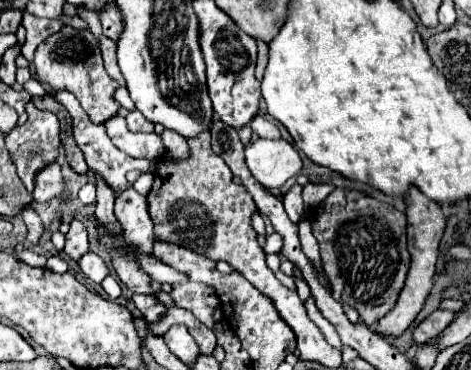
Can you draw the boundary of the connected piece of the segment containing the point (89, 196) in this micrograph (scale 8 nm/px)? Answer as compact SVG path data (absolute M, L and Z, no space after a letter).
M86 183L86 185L80 189L78 199L82 201L82 205L92 205L92 203L96 201L96 189L94 189L94 185Z

